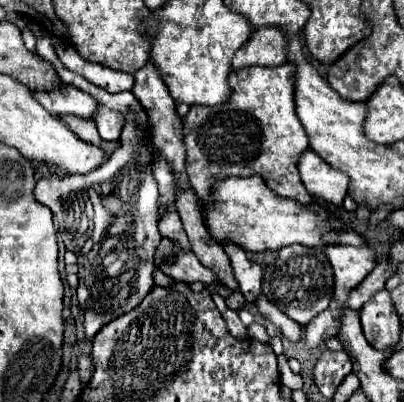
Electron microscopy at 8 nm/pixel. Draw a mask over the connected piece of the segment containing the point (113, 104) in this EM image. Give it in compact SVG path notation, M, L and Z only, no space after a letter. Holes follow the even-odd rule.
M49 35L37 39L36 50L41 57L52 64L61 76L61 80L65 80L67 84L75 84L83 92L89 92L99 104L121 112L127 120L121 134L121 146L97 170L85 176L63 176L51 180L43 178L35 186L35 198L41 204L45 204L57 218L59 232L67 250L79 256L77 298L79 298L79 306L85 312L85 336L93 338L105 324L135 310L135 306L141 304L147 292L151 292L151 286L155 286L153 272L159 268L155 264L155 250L159 246L161 234L157 230L159 190L151 172L153 144L149 138L149 122L143 106L135 100L131 92L109 94L103 88L87 82L83 76L69 72L56 55ZM89 198L111 200L111 204L115 204L111 206L113 208L111 212L115 212L113 224L101 236L93 234L95 210L89 208L91 202Z

